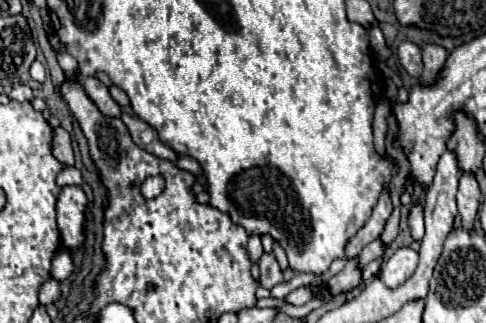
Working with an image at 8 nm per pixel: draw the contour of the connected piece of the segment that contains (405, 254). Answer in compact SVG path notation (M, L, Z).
M400 248L394 256L390 256L382 264L380 280L388 288L398 288L414 274L416 266L418 266L418 254L412 248Z

